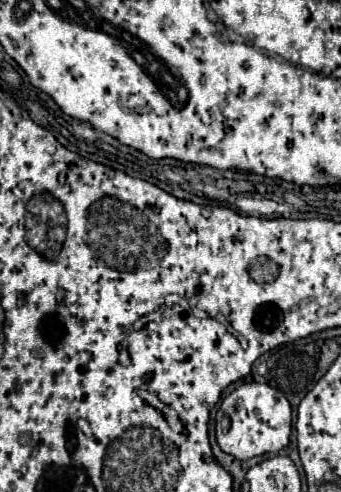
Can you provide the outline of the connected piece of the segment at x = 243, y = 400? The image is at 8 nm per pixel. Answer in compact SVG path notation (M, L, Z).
M249 382L235 388L219 406L217 414L217 444L223 452L237 460L249 460L259 454L279 452L289 444L291 436L291 404L289 400L269 384Z

